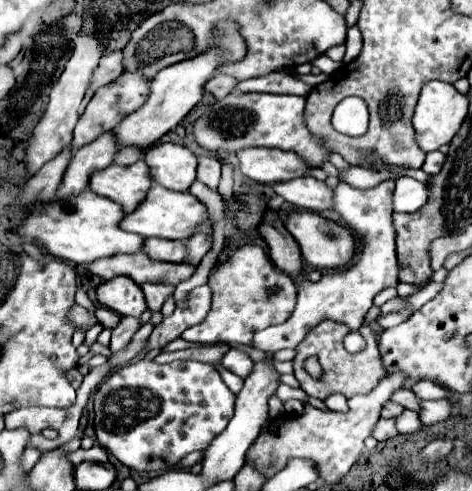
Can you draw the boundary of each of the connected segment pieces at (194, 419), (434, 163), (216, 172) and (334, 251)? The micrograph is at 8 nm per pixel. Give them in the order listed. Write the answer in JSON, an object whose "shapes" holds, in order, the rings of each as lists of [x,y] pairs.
{"shapes":[[[[139,360],[139,362],[131,362],[131,364],[123,364],[119,368],[115,368],[105,380],[103,384],[99,386],[97,394],[95,394],[95,434],[97,434],[97,442],[99,446],[103,446],[107,452],[111,452],[121,464],[125,464],[127,468],[131,470],[139,470],[139,472],[159,472],[159,470],[167,470],[167,468],[175,468],[177,466],[177,460],[183,460],[189,452],[195,452],[195,450],[205,450],[211,440],[215,436],[219,436],[229,420],[233,418],[233,400],[235,400],[235,394],[227,388],[227,384],[221,380],[219,372],[211,366],[211,364],[205,364],[205,362],[193,362],[193,360],[177,360],[177,362],[171,362],[171,364],[157,364],[153,360]]],[[[439,150],[437,152],[429,152],[427,158],[425,158],[425,164],[423,164],[423,170],[427,174],[437,174],[441,170],[443,162],[445,162],[445,154],[441,154]]],[[[199,158],[197,180],[201,180],[211,190],[217,190],[217,184],[221,180],[221,162],[215,158]]],[[[289,212],[285,226],[297,240],[297,244],[303,252],[303,260],[307,264],[311,264],[313,268],[331,270],[331,268],[349,266],[349,262],[355,254],[355,238],[349,232],[349,228],[345,228],[333,220],[327,220],[315,212]]]]}

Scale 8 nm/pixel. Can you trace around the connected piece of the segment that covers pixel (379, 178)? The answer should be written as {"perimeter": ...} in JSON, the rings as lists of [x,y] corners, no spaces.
{"perimeter":[[[350,165],[343,171],[339,170],[339,177],[359,189],[367,189],[376,186],[386,179],[395,179],[396,175],[388,170],[374,172],[359,166]]]}

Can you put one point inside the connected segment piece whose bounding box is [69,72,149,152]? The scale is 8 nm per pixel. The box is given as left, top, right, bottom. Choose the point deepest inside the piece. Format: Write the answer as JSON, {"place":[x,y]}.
{"place":[111,104]}

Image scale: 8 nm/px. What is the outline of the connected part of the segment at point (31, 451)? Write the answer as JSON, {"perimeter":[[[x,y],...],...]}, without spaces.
{"perimeter":[[[25,448],[25,452],[23,452],[23,458],[21,458],[21,464],[23,464],[23,468],[29,472],[35,464],[37,464],[37,460],[41,458],[41,450],[37,450],[37,448]]]}

